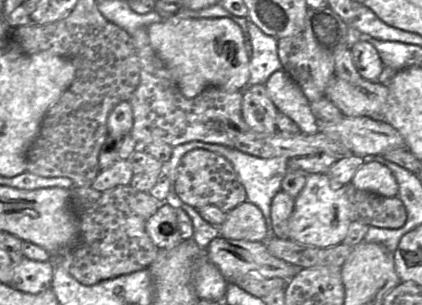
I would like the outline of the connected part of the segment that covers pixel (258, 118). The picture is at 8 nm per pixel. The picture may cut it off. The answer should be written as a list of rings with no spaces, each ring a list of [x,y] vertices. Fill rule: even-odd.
[[[264,84],[252,85],[243,91],[241,113],[253,131],[268,135],[277,131],[278,110]]]

